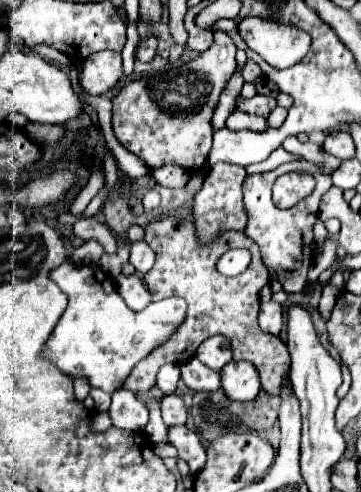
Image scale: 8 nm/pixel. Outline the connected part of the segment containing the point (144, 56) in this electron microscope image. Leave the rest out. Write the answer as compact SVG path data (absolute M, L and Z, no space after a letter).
M149 36L145 42L141 42L137 46L135 58L139 58L141 62L151 62L153 56L155 56L155 50L157 50L157 38L155 36Z

